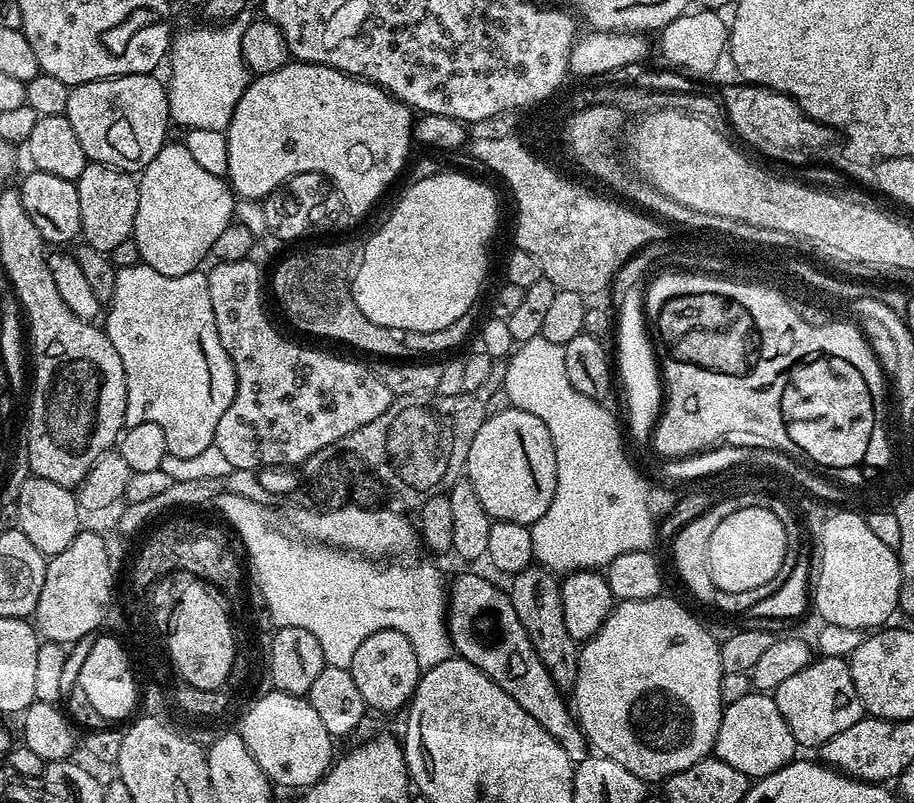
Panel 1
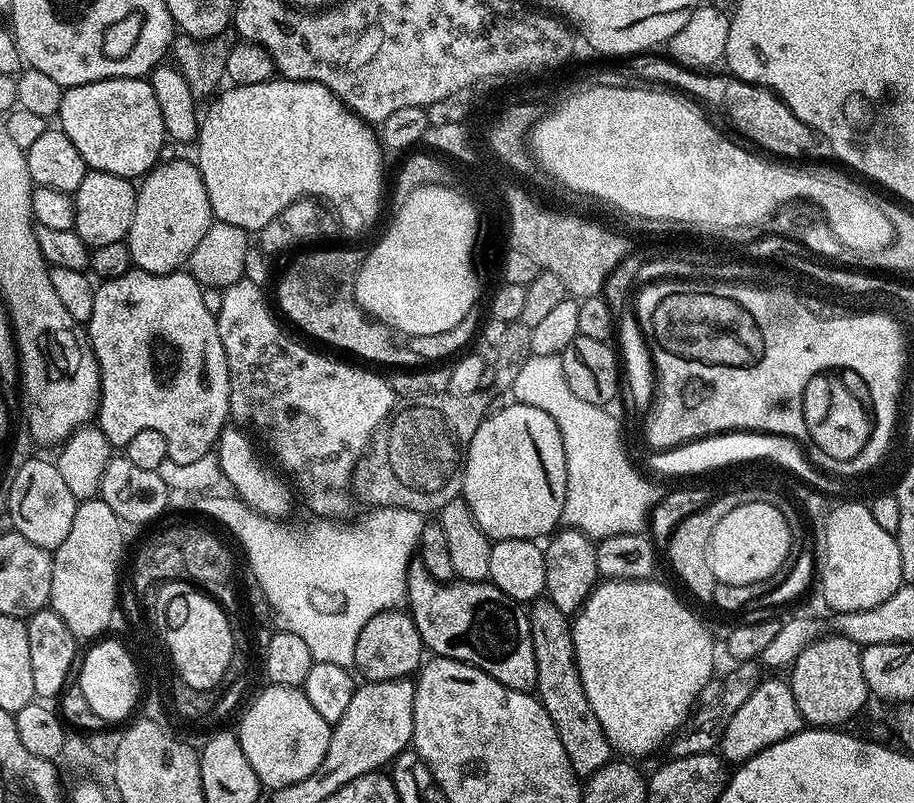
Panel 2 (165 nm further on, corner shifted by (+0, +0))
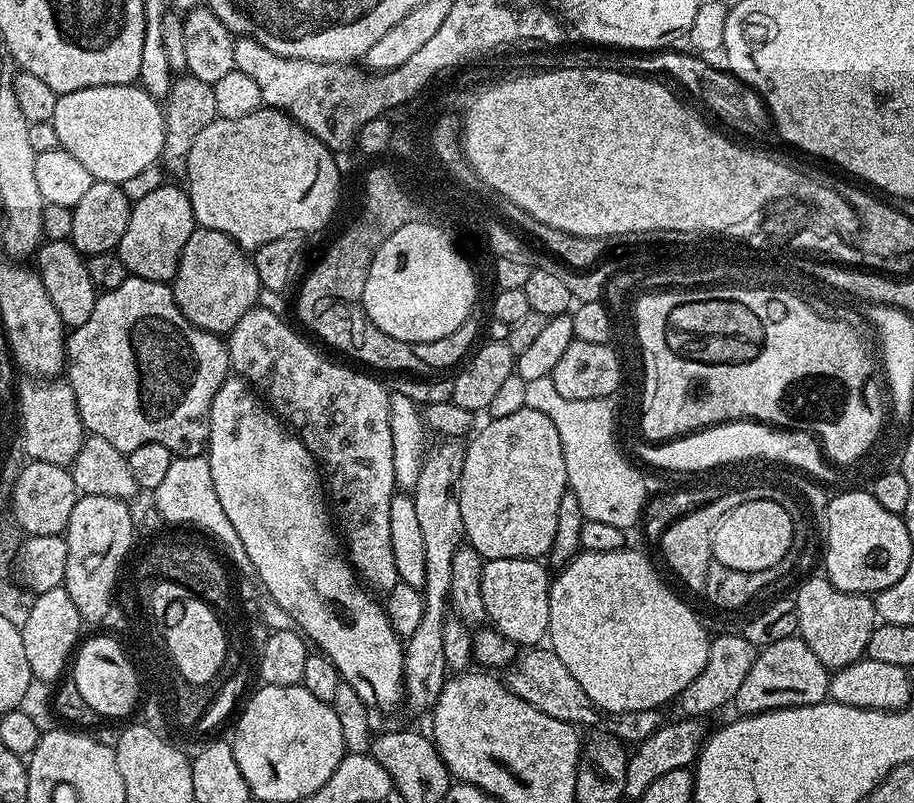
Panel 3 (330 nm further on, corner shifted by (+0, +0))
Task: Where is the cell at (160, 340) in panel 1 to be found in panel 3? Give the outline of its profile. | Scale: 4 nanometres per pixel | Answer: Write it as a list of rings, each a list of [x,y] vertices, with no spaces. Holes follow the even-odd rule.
[[[129,276],[122,286],[118,286],[109,292],[100,292],[94,302],[94,311],[90,318],[82,322],[82,326],[71,329],[66,336],[66,382],[74,390],[74,398],[78,406],[78,414],[82,418],[85,429],[91,435],[98,438],[106,438],[114,450],[125,454],[138,450],[138,446],[146,446],[146,442],[158,442],[170,450],[173,457],[177,456],[203,456],[208,447],[208,435],[210,430],[210,414],[214,394],[218,394],[218,386],[228,379],[230,365],[228,362],[228,345],[215,332],[207,332],[198,326],[194,326],[184,317],[182,310],[176,305],[176,299],[168,284],[159,284],[146,278]]]

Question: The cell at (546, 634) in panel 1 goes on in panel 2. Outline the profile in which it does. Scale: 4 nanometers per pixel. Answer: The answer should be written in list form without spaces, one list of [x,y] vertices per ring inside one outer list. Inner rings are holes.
[[[546,598],[535,601],[527,609],[527,613],[534,642],[535,695],[546,714],[550,714],[550,722],[554,722],[558,738],[562,738],[562,750],[566,750],[566,758],[570,758],[570,766],[576,775],[581,778],[590,777],[594,770],[606,766],[613,759],[614,749],[602,730],[602,722],[598,722],[594,710],[590,710],[590,702],[578,674],[572,620],[569,613],[558,610],[558,606],[554,606],[554,602]]]

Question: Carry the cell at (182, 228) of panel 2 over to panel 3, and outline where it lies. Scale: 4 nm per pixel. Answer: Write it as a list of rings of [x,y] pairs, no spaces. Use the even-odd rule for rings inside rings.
[[[171,182],[161,184],[158,190],[146,194],[146,198],[132,205],[130,222],[126,226],[126,234],[122,234],[118,249],[122,266],[126,266],[129,276],[168,284],[176,276],[182,250],[197,227],[187,191],[183,187],[175,188]]]

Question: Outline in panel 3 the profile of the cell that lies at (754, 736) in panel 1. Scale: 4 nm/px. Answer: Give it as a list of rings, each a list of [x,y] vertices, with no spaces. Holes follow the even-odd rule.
[[[799,635],[782,638],[782,642],[767,644],[757,651],[750,674],[746,674],[746,678],[742,678],[742,686],[738,686],[734,707],[740,716],[753,716],[779,708],[822,704],[829,699],[829,679],[829,669],[818,662],[814,650],[810,650],[810,646],[806,646]]]

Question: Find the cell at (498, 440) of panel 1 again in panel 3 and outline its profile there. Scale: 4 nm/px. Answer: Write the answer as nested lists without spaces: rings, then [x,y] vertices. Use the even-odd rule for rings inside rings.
[[[526,407],[487,423],[464,449],[458,495],[467,543],[486,562],[498,558],[540,560],[547,557],[554,542],[558,505],[569,491],[558,430],[546,414]]]

